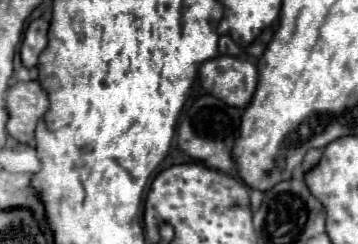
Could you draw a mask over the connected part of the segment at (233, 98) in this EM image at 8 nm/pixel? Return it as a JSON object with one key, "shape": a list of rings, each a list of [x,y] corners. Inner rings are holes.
{"shape":[[[218,56],[200,66],[202,88],[224,104],[246,108],[258,82],[258,70],[250,60]]]}

